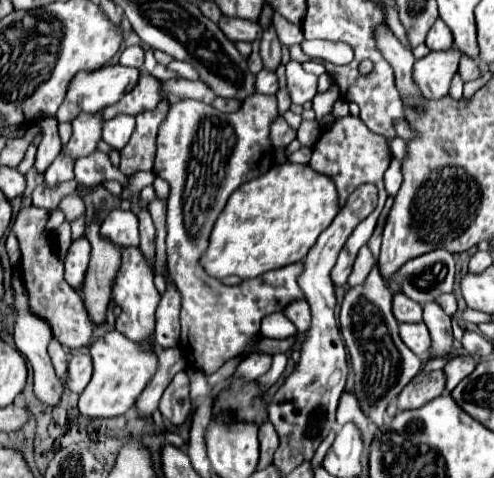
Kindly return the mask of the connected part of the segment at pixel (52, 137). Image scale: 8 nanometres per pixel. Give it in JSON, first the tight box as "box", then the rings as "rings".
{"box":[34,116,60,174],"rings":[[[42,116],[36,122],[42,128],[42,142],[38,144],[38,154],[36,154],[36,162],[34,168],[38,174],[44,174],[50,166],[50,162],[54,162],[54,158],[60,154],[60,138],[58,138],[58,120],[56,116]]]}

